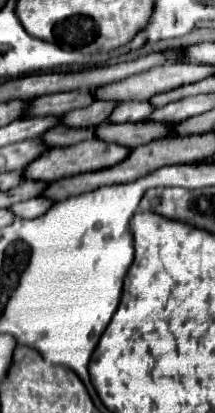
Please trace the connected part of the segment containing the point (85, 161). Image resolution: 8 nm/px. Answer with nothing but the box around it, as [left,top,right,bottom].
[22,139,130,183]

